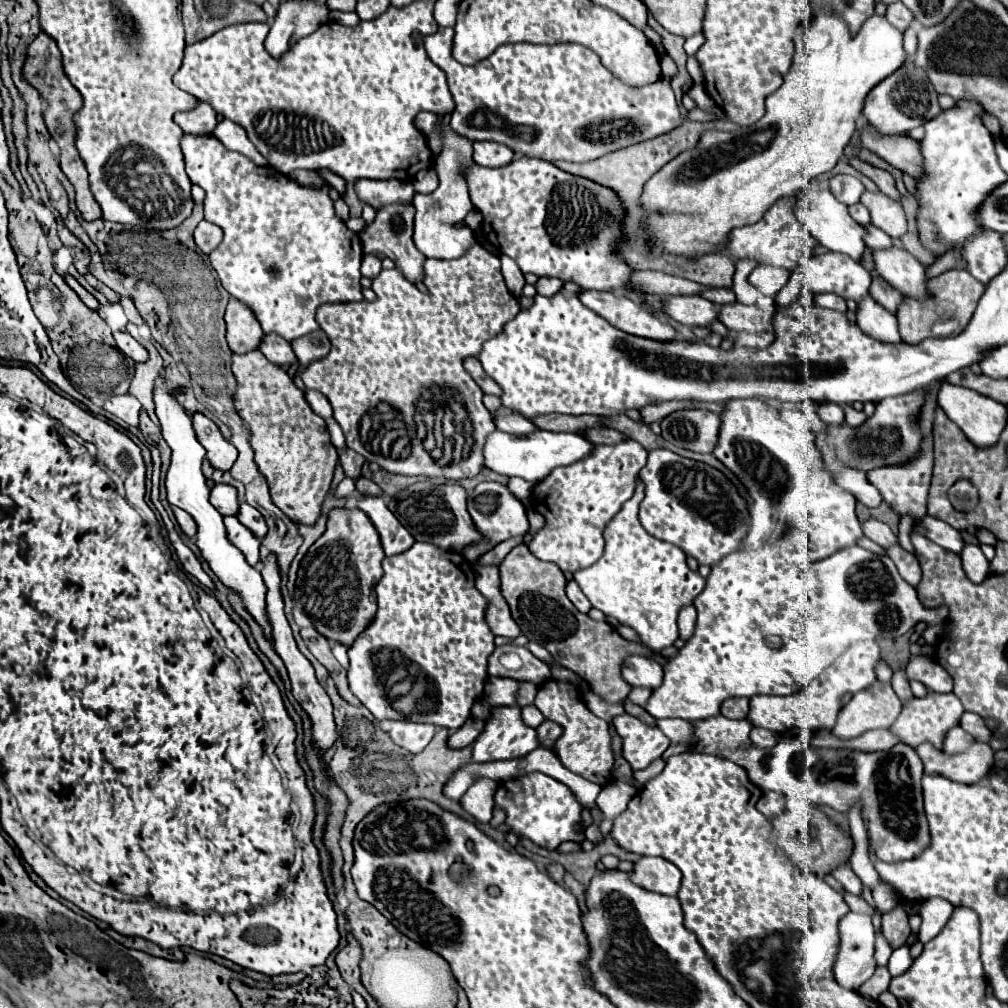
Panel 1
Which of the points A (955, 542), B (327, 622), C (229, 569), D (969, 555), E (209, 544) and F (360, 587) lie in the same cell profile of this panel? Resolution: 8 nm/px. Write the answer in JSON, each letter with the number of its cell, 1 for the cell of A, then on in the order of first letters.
{"A":1,"B":2,"C":3,"D":4,"E":3,"F":2}

